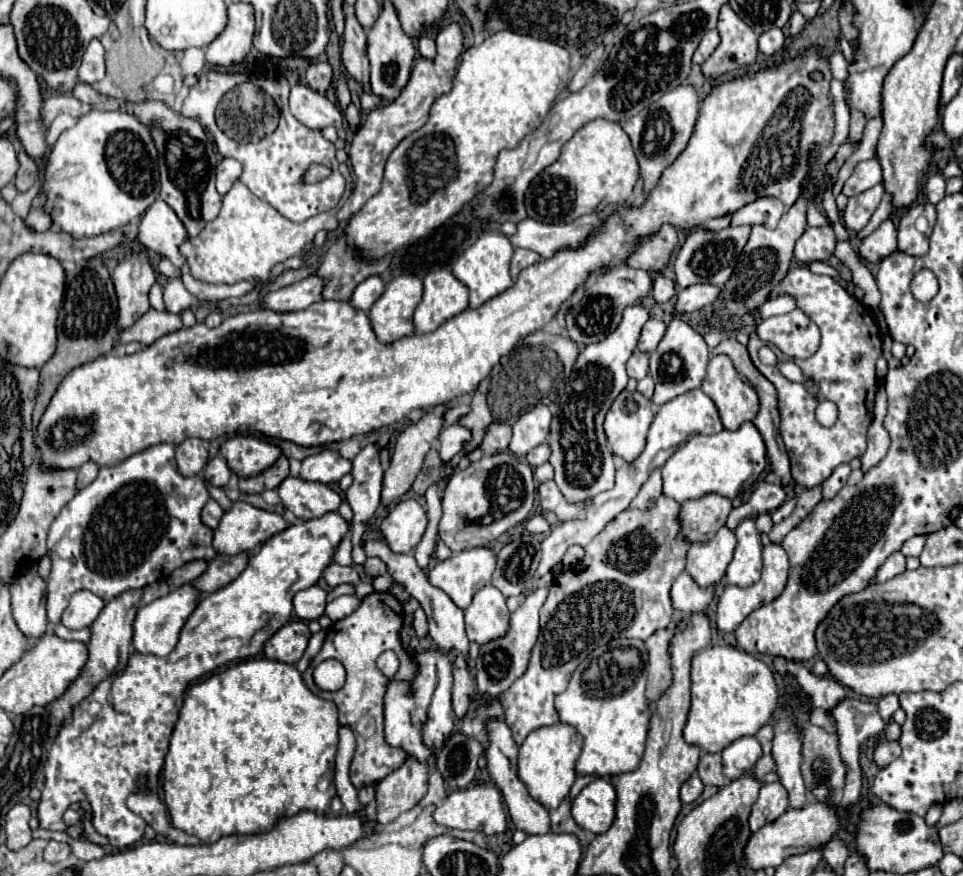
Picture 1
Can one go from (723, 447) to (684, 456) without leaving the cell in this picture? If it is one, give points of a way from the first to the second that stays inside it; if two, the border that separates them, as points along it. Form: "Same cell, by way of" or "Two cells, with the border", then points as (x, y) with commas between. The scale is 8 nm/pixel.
Same cell, by way of (703, 452)

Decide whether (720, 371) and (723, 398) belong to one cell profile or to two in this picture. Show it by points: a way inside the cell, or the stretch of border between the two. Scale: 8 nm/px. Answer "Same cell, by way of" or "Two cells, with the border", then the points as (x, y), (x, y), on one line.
Same cell, by way of (717, 384)

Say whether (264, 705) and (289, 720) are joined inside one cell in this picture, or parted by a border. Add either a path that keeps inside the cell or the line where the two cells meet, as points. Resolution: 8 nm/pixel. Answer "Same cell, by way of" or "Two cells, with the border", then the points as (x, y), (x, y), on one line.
Same cell, by way of (278, 711)

